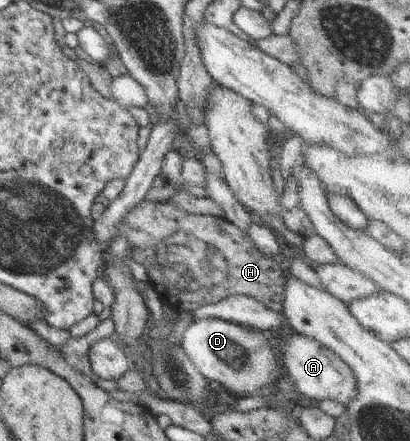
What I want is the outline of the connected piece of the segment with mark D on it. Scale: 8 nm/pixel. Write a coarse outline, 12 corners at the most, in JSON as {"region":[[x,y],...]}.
{"region":[[197,319],[180,347],[205,378],[248,396],[279,380],[274,339]]}

